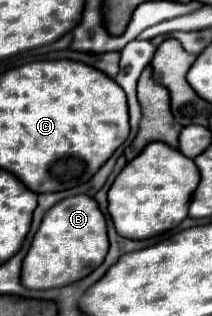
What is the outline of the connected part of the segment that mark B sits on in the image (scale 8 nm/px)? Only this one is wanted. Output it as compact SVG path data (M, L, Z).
M89 195L67 197L45 213L33 237L31 249L23 259L21 283L27 289L53 289L71 285L87 277L93 269L97 269L103 263L107 249L109 241L107 241L105 217L99 211L97 201Z

